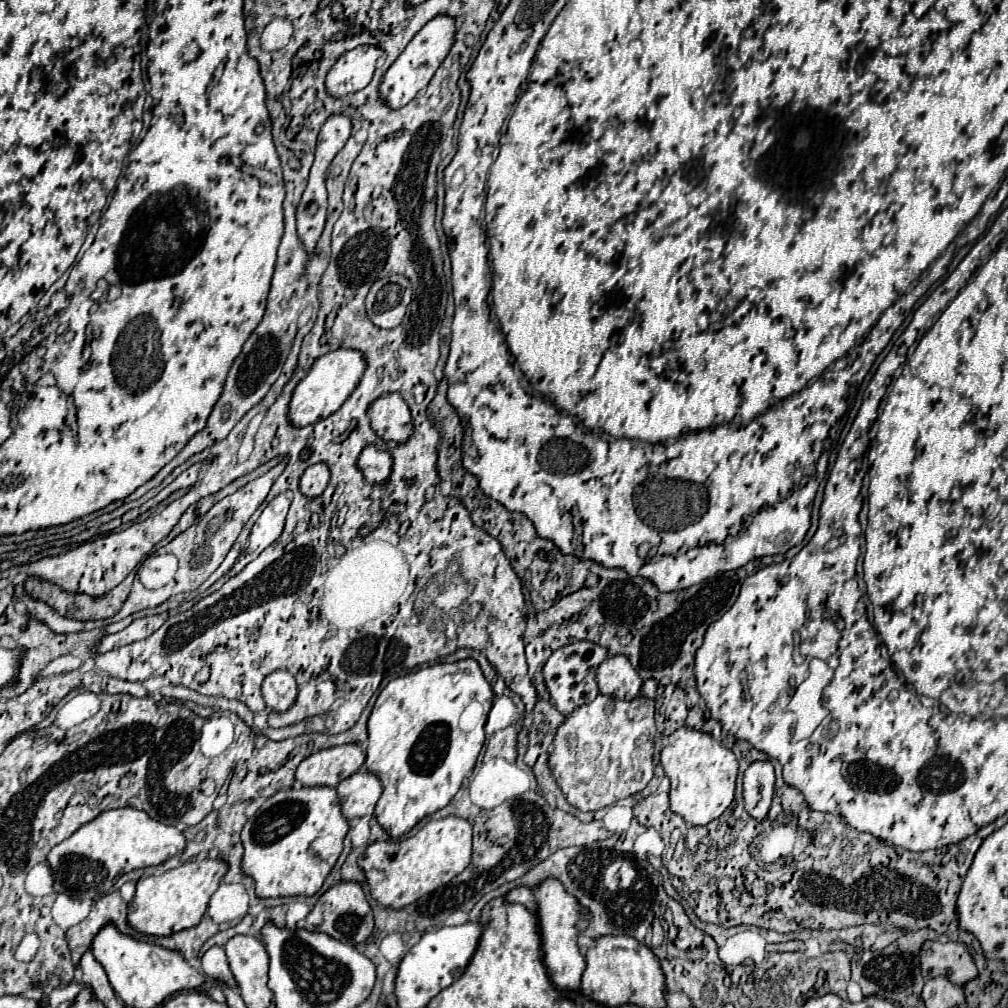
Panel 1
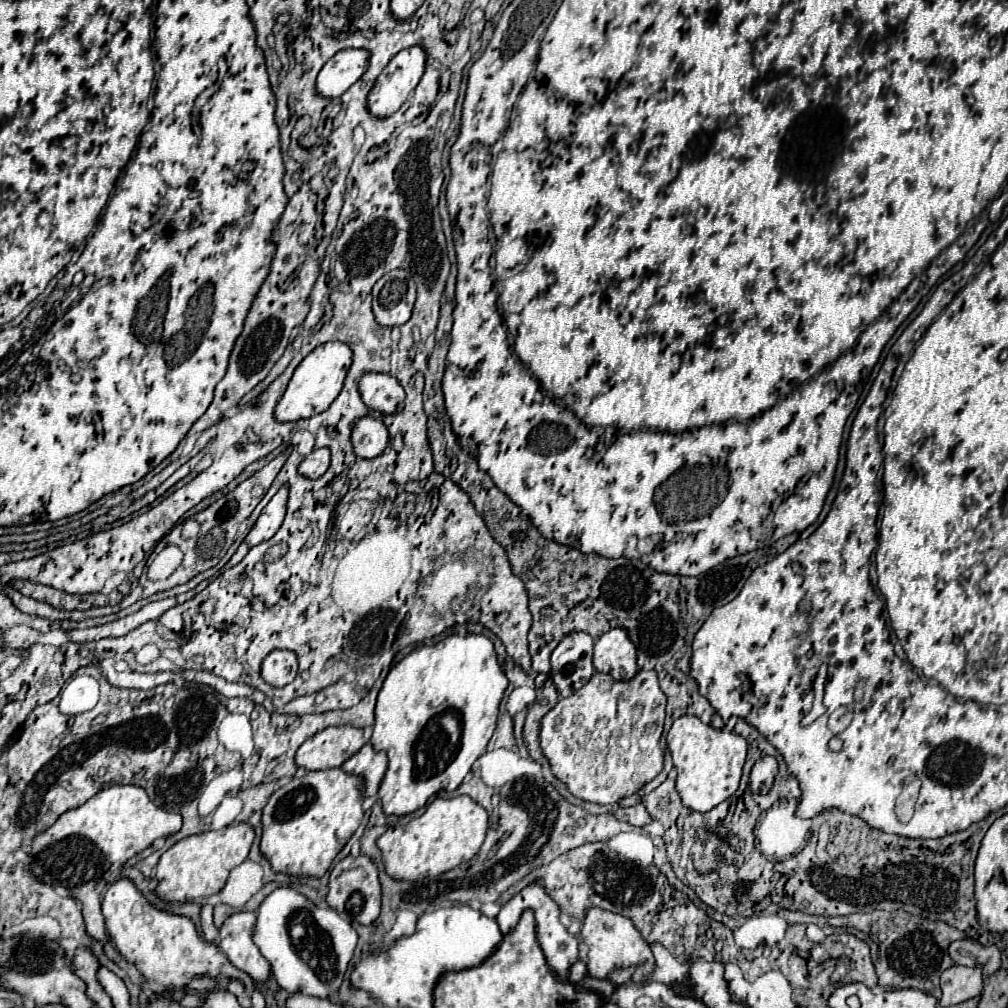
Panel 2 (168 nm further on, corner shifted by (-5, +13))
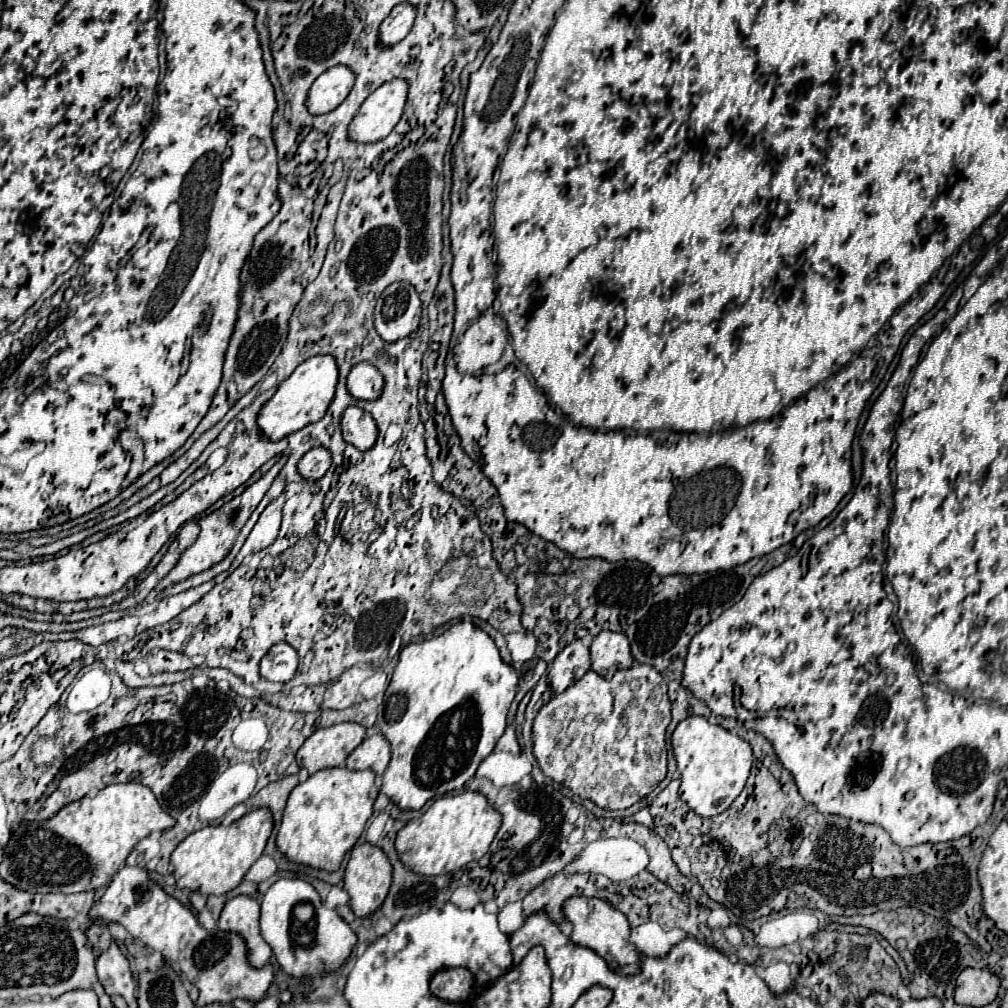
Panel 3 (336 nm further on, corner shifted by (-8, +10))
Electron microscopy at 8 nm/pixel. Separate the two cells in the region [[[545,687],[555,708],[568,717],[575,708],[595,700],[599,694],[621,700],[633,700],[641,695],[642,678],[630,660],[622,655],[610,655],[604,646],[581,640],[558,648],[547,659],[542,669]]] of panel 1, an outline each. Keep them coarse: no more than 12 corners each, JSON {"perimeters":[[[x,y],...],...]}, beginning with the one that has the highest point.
{"perimeters":[[[581,640],[558,648],[542,669],[563,716],[600,694],[604,646]],[[610,655],[597,668],[604,696],[629,701],[642,678],[625,656]]]}

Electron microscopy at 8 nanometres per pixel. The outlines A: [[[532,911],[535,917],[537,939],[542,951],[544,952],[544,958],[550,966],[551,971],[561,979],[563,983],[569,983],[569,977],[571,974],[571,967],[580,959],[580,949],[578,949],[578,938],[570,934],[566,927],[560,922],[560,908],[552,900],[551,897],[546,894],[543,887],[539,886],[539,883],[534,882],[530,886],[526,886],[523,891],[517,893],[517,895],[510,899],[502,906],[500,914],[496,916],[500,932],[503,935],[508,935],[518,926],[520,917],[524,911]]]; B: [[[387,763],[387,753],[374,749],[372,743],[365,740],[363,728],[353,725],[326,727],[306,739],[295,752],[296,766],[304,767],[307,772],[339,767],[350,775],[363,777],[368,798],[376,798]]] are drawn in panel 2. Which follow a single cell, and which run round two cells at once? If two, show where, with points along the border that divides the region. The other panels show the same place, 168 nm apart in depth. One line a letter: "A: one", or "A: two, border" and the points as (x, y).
A: one
B: two, border (367, 741), (353, 753), (341, 767)

